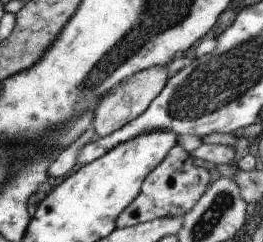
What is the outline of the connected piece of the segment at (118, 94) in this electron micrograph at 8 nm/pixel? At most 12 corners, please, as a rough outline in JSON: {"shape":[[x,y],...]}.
{"shape":[[166,65],[114,85],[90,126],[105,137],[140,116],[159,95]]}

